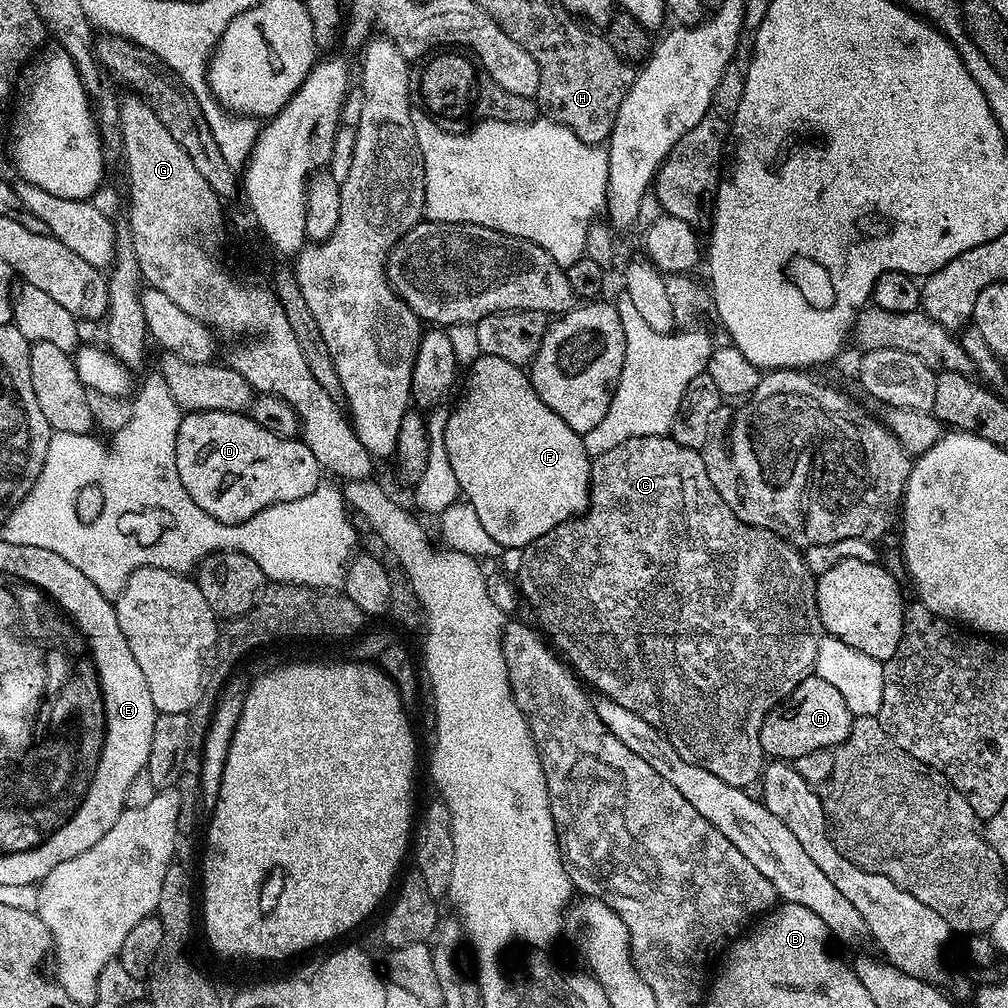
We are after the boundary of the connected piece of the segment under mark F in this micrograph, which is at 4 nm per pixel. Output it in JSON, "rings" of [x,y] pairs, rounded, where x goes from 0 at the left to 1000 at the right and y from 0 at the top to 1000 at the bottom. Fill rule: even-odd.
{"rings":[[[477,351],[468,358],[463,369],[465,385],[448,414],[438,422],[442,450],[454,474],[459,495],[470,502],[470,510],[474,510],[486,534],[490,534],[497,545],[519,546],[538,534],[538,530],[550,526],[550,522],[575,511],[583,503],[587,456],[578,432],[565,427],[565,423],[534,395],[525,370],[517,362],[502,359],[502,355]]]}

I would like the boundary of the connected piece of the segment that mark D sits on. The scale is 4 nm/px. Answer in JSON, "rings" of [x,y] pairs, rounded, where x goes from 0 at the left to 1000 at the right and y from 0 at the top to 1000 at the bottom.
{"rings":[[[188,409],[180,412],[177,438],[175,439],[175,461],[177,462],[177,474],[181,474],[181,482],[185,482],[185,490],[188,490],[188,494],[192,494],[192,498],[196,498],[196,502],[200,502],[200,506],[204,506],[204,510],[208,510],[208,514],[216,514],[216,518],[225,520],[244,518],[248,514],[252,514],[252,510],[267,504],[269,500],[292,498],[292,494],[304,494],[304,490],[308,490],[308,486],[312,486],[319,478],[319,465],[315,454],[312,454],[308,442],[304,442],[301,436],[276,435],[276,431],[268,431],[268,427],[260,427],[260,423],[256,423],[250,418],[249,412],[237,409]]]}

